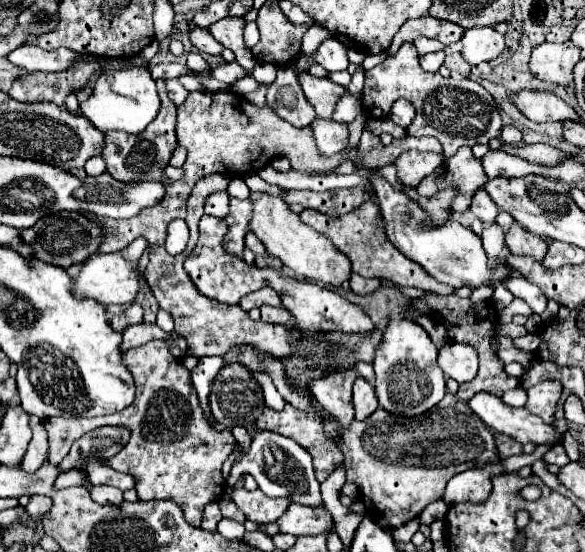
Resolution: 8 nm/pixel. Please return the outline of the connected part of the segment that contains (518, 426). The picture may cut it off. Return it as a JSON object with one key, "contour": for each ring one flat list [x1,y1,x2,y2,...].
{"contour":[[477,393,469,407,493,429,513,437,519,443,535,445,555,445,563,443,563,433,557,427,543,423,537,415,505,405,499,397,491,393]]}

